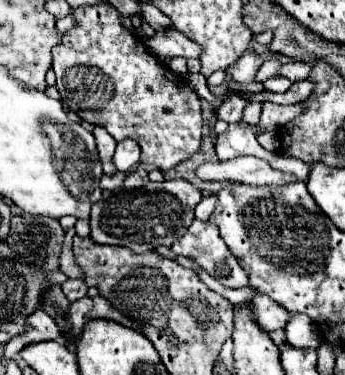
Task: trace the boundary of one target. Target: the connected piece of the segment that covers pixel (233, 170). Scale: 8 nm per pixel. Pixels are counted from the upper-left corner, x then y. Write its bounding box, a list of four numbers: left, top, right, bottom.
[196,155,296,185]

